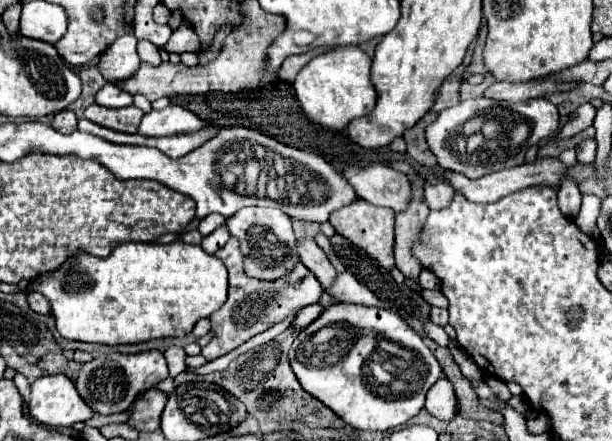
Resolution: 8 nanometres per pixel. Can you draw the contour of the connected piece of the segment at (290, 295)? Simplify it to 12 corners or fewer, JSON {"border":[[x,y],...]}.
{"border":[[238,239],[216,257],[228,301],[210,315],[206,361],[234,351],[324,293],[298,263],[276,281],[250,279]]}

